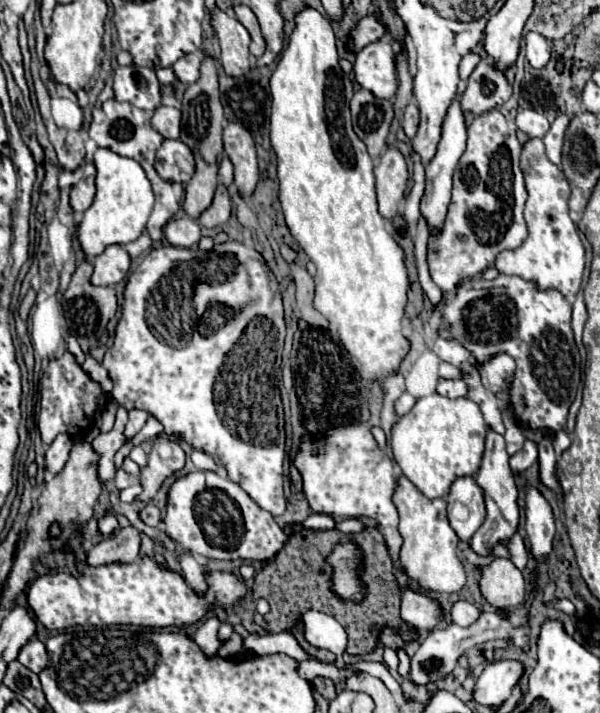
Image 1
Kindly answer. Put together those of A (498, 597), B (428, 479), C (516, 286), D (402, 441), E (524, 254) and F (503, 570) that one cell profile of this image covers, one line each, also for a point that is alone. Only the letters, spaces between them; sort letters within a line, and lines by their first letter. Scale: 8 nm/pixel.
A F
B D
C
E

